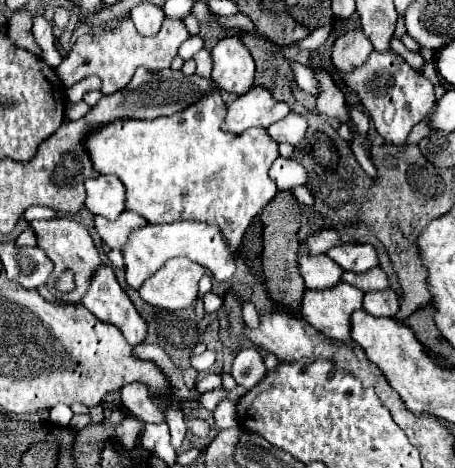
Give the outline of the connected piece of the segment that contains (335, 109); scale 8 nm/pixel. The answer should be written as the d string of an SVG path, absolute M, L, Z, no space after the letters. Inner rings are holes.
M313 70L313 76L317 80L317 96L315 96L315 104L317 104L317 110L319 114L323 116L331 116L331 118L339 118L343 124L349 126L351 130L351 140L349 144L357 142L359 140L359 132L357 132L357 126L355 122L351 120L349 116L349 110L347 110L347 104L345 104L345 96L343 92L339 90L339 86L335 84L335 80L331 78L331 74L327 70Z

